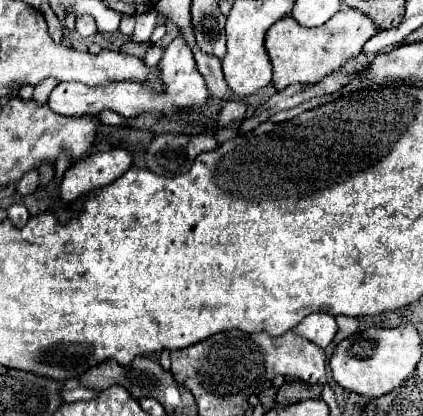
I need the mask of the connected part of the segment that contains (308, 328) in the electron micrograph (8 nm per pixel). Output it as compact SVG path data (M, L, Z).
M310 314L306 316L296 328L294 328L294 334L298 336L304 336L312 342L316 342L318 346L326 348L334 334L338 332L338 326L336 326L336 320L330 316L330 314Z

